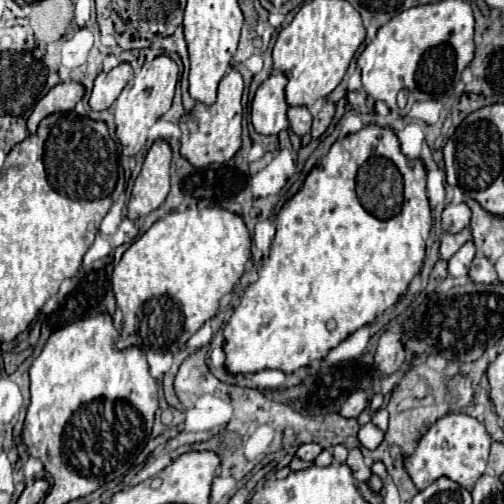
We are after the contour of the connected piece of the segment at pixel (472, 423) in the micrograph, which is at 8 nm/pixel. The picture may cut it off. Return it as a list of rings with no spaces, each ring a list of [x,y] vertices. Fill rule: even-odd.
[[[447,413],[445,417],[437,419],[431,427],[427,427],[425,435],[421,435],[417,441],[415,451],[403,457],[403,465],[419,491],[429,487],[439,477],[447,477],[471,491],[477,479],[485,473],[489,447],[491,437],[477,419],[463,413]]]

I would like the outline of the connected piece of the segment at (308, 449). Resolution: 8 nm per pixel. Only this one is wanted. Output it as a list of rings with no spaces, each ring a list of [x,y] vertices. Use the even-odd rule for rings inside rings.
[[[307,443],[307,445],[301,445],[301,447],[295,451],[295,457],[303,459],[303,461],[313,461],[319,453],[321,453],[321,447],[319,447],[317,443]]]

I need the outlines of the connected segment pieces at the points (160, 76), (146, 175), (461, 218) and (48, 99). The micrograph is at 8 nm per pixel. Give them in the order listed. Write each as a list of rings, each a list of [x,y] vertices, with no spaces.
[[[159,55],[153,61],[145,63],[141,67],[141,71],[133,77],[133,81],[127,83],[127,87],[123,89],[123,93],[119,95],[119,99],[115,101],[115,125],[117,125],[117,139],[121,137],[121,147],[123,147],[123,155],[137,155],[147,141],[147,131],[149,127],[163,115],[169,111],[171,101],[173,101],[173,93],[175,93],[175,85],[179,79],[179,67],[177,63],[167,57],[167,55]]]
[[[155,141],[143,161],[141,173],[133,185],[131,201],[127,205],[129,219],[145,217],[155,211],[169,193],[171,147],[167,141]]]
[[[449,203],[443,211],[443,231],[459,233],[471,221],[471,209],[465,203]]]
[[[67,81],[67,83],[59,83],[57,87],[53,87],[33,109],[29,121],[27,121],[27,129],[29,133],[35,133],[37,125],[49,117],[51,113],[61,113],[61,111],[71,111],[75,109],[75,105],[81,101],[81,97],[85,95],[85,87],[81,83],[75,81]]]

